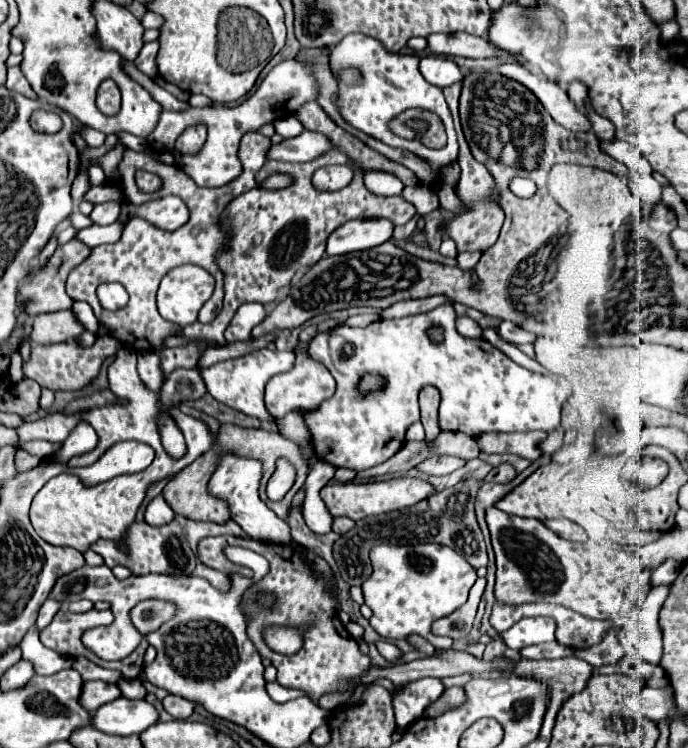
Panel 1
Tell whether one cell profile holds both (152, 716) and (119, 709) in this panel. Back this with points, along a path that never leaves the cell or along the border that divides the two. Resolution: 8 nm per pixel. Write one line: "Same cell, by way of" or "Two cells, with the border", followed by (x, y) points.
Same cell, by way of (135, 720)

